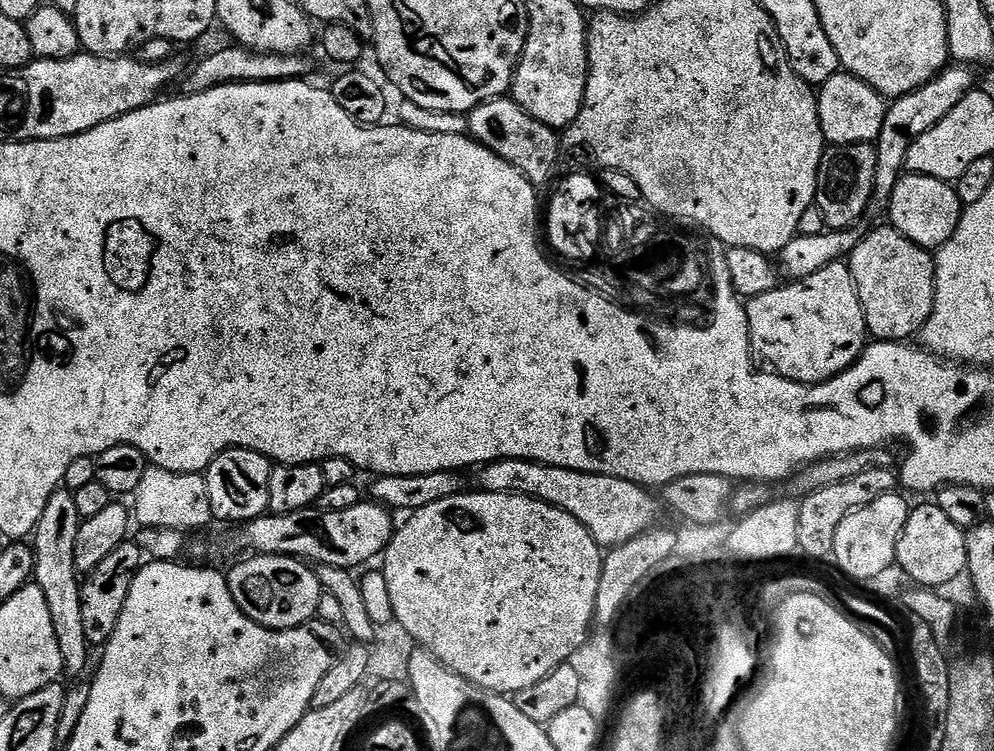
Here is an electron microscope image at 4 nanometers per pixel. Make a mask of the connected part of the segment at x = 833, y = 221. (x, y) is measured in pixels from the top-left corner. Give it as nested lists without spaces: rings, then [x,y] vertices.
[[[834,144],[825,147],[818,170],[815,207],[822,210],[822,218],[829,229],[839,230],[859,225],[864,211],[869,211],[876,173],[876,149],[872,144]]]

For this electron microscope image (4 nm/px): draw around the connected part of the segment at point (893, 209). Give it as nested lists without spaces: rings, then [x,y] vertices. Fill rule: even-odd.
[[[901,175],[886,212],[892,215],[891,227],[898,229],[910,242],[929,250],[939,250],[958,230],[962,205],[955,187],[947,180],[933,176]]]

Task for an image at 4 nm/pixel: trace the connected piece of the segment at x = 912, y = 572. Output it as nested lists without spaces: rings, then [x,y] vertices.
[[[934,502],[911,509],[908,521],[898,538],[896,564],[916,586],[940,590],[943,584],[952,584],[965,575],[968,566],[968,538],[965,529],[954,526]]]

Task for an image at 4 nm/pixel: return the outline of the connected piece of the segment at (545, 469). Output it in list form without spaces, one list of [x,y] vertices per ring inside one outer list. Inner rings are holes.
[[[518,458],[496,460],[493,464],[483,465],[479,472],[479,491],[529,496],[566,510],[566,514],[578,518],[578,522],[590,530],[594,542],[604,550],[617,548],[638,538],[638,534],[657,523],[656,500],[652,497],[655,495],[649,489],[622,478],[575,472]]]

